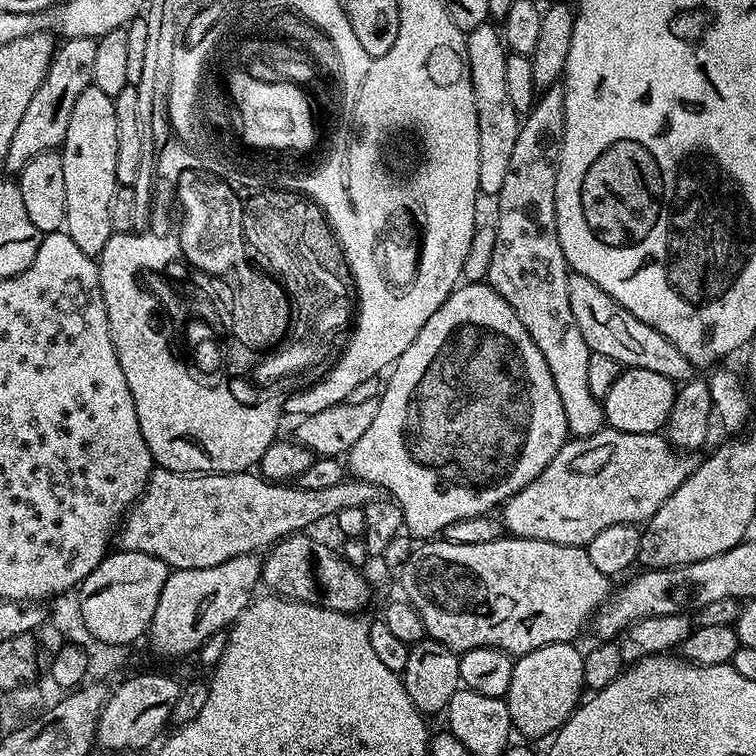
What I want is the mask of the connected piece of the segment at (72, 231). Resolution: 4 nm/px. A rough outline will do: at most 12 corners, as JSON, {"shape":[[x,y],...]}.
{"shape":[[78,94],[59,154],[64,228],[99,257],[114,235],[118,114]]}

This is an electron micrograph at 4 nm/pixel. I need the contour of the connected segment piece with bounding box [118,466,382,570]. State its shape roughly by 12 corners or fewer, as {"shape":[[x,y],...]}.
{"shape":[[159,466],[125,552],[202,570],[381,499]]}

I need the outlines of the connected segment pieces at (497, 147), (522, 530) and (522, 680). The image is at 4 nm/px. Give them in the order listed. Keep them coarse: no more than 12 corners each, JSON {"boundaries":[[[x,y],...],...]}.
{"boundaries":[[[489,22],[466,33],[478,110],[478,186],[499,197],[521,113],[506,47]],[[655,432],[569,439],[502,523],[586,546],[643,525],[702,463]],[[547,644],[513,663],[513,729],[551,737],[581,703],[584,652]]]}

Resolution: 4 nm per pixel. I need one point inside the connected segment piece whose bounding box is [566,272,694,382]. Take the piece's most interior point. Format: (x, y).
(609, 328)

